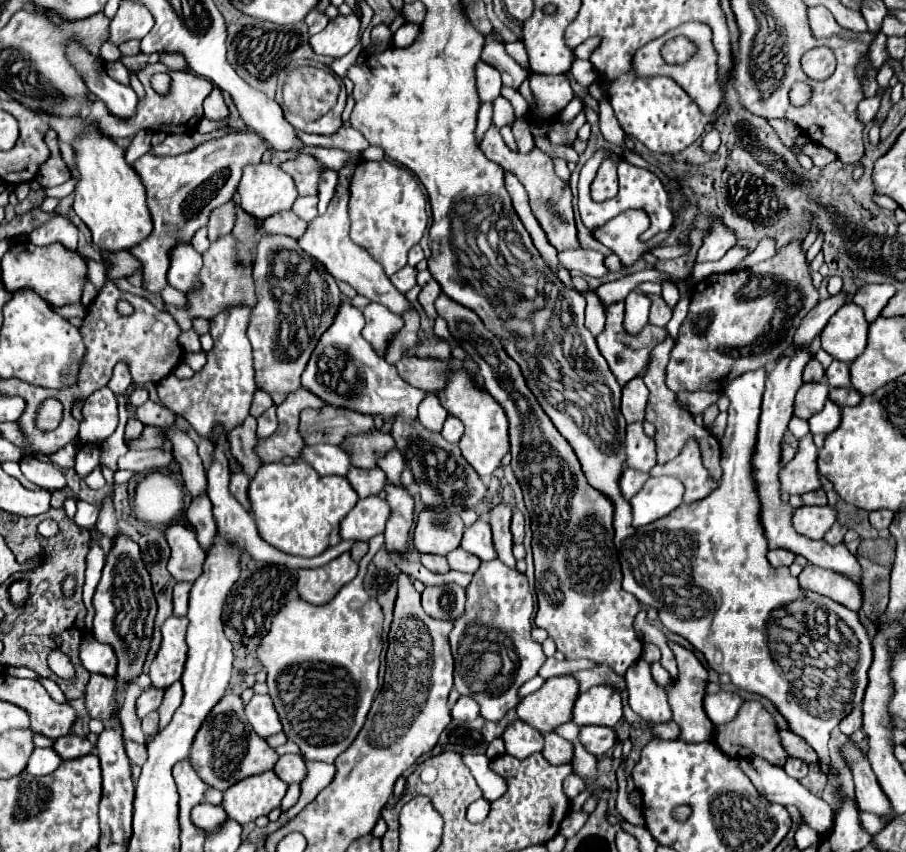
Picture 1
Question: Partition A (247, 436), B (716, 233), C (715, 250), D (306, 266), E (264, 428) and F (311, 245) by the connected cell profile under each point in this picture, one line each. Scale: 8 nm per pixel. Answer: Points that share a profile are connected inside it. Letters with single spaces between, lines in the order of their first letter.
A
B C
D
E
F

